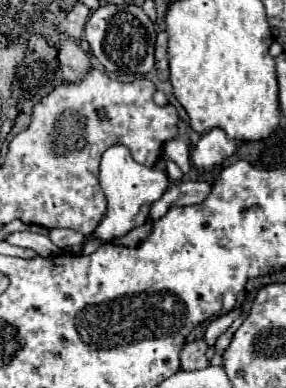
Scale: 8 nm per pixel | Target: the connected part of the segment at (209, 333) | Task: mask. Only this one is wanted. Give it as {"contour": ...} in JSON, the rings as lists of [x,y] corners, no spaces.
{"contour":[[[243,303],[240,308],[233,310],[226,315],[222,315],[217,319],[214,319],[214,321],[210,321],[210,325],[208,325],[206,333],[204,333],[204,341],[206,341],[208,345],[214,345],[216,339],[218,339],[218,337],[232,325],[234,320],[242,314],[244,306],[245,303]]]}

